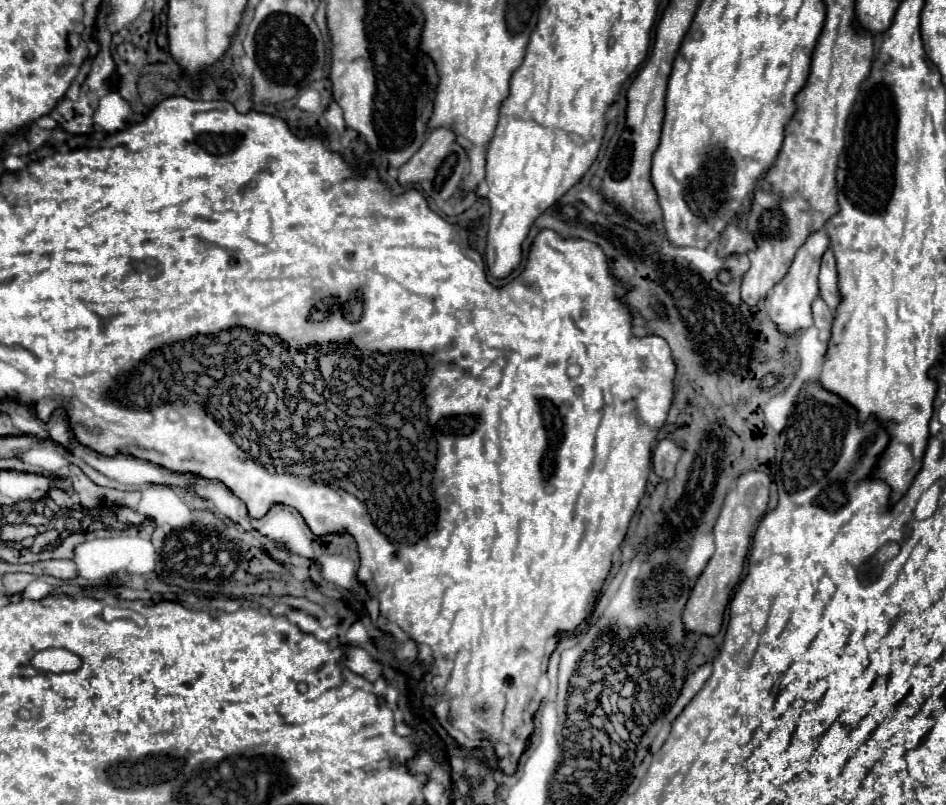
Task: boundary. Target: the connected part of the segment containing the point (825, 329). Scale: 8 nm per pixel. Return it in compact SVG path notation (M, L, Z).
M816 298L816 300L814 300L812 312L814 312L814 326L820 330L820 340L822 340L822 342L828 342L830 330L832 330L834 312L826 306L826 302L824 302L822 298Z

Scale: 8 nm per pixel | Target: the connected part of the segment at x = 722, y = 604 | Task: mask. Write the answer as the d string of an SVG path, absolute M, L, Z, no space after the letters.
M752 470L752 472L744 472L736 480L736 486L726 494L724 506L714 524L716 552L710 558L702 576L698 578L698 582L690 594L690 600L684 608L684 624L688 630L704 632L704 634L718 634L730 594L734 592L734 586L740 582L740 576L744 570L744 560L750 550L750 538L752 538L754 526L766 512L768 488L770 488L770 476L766 472Z

